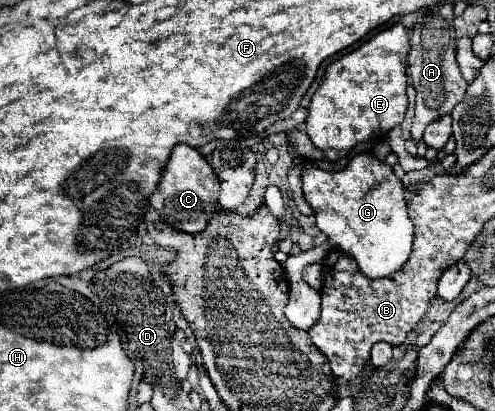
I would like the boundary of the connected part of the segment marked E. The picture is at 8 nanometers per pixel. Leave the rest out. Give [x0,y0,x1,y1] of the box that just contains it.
[305,24,407,159]

